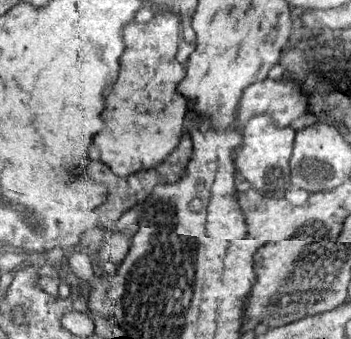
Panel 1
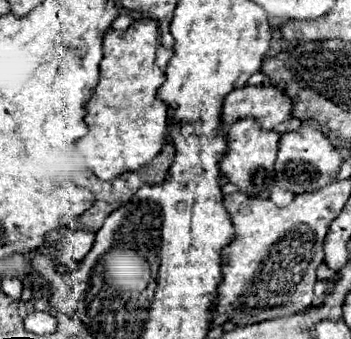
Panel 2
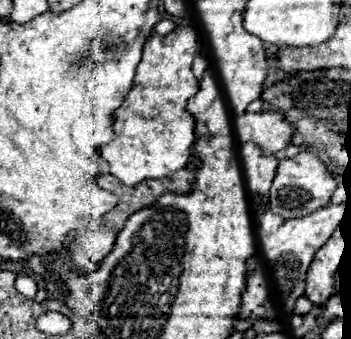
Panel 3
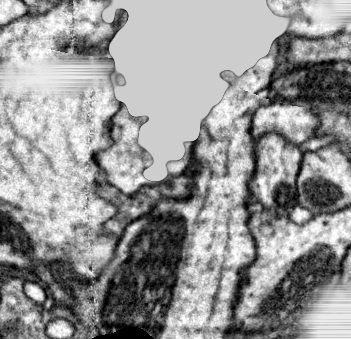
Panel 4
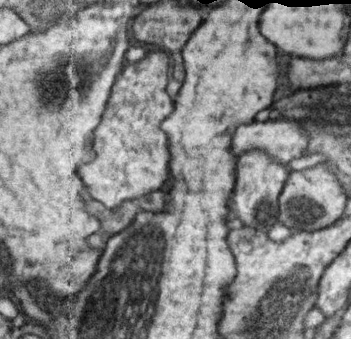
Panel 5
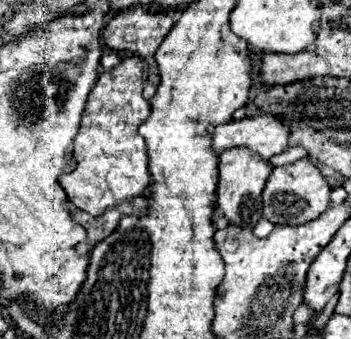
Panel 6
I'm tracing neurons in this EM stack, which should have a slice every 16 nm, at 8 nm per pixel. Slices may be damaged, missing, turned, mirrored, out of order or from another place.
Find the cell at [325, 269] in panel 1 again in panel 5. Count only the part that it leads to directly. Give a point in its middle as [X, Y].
[265, 309]

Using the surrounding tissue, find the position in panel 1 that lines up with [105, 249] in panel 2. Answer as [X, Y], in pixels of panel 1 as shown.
[142, 255]

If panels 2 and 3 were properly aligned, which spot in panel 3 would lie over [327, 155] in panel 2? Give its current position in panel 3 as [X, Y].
[321, 181]

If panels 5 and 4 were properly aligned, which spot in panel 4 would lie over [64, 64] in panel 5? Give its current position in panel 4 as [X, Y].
[65, 45]

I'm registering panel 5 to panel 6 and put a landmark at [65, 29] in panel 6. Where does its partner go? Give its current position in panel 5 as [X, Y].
[93, 20]

